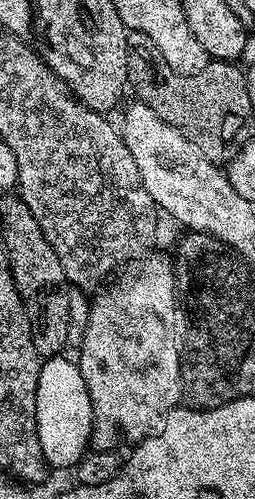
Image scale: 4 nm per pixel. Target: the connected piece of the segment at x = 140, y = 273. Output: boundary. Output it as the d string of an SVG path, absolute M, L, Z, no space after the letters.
M149 256L144 266L137 271L133 277L128 277L113 293L104 293L97 301L91 302L89 311L89 325L86 327L84 342L78 348L78 364L82 371L82 379L86 379L86 387L90 391L92 405L92 439L91 446L97 451L123 450L123 445L135 447L145 438L151 436L160 422L177 408L182 401L182 382L179 367L182 363L182 341L176 338L176 301L178 305L178 290L176 288L176 274L174 272L174 261L171 256L152 257Z

